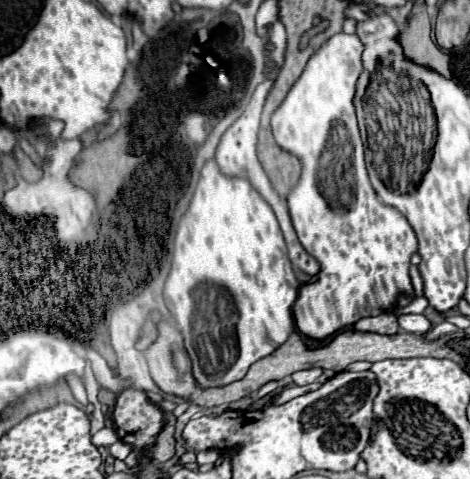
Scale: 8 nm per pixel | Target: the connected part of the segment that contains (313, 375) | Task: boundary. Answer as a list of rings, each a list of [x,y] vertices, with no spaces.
[[[312,368],[312,370],[302,370],[302,372],[294,372],[292,374],[292,382],[296,386],[306,386],[306,384],[312,384],[316,382],[316,378],[322,374],[320,368]]]

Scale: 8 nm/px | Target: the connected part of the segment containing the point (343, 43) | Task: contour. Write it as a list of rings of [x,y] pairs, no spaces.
[[[334,34],[306,64],[302,76],[286,94],[284,102],[272,114],[270,126],[276,144],[296,156],[302,164],[298,184],[288,194],[288,208],[298,240],[304,250],[320,264],[314,282],[300,286],[300,296],[292,308],[296,330],[310,340],[324,340],[336,332],[354,326],[368,316],[380,316],[398,304],[400,296],[412,296],[408,274],[410,256],[418,250],[418,240],[408,220],[396,210],[382,204],[368,180],[364,164],[364,146],[358,134],[354,114],[354,86],[362,72],[362,44],[356,34]]]

